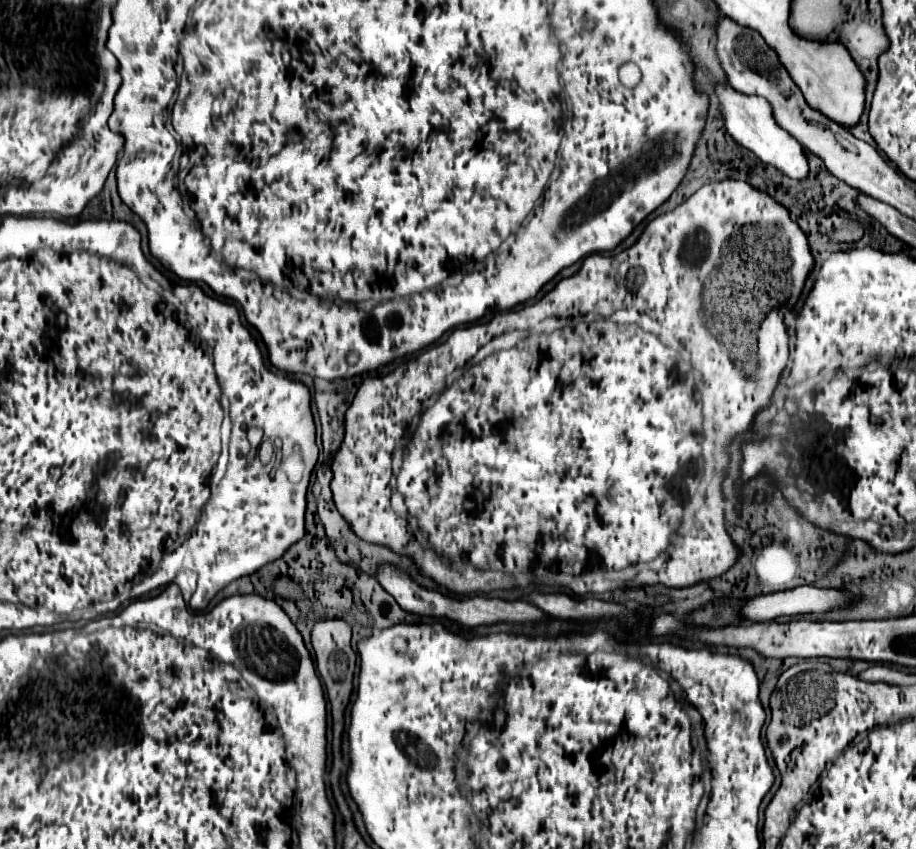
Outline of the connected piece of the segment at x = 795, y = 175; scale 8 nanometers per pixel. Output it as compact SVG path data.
M716 85L716 93L722 103L726 129L734 137L736 143L750 149L760 161L774 165L776 169L780 169L792 179L804 179L808 175L808 161L802 151L802 145L788 131L784 131L778 123L774 123L774 113L770 111L770 103L766 103L766 99L756 97L756 95L744 95L728 85Z

